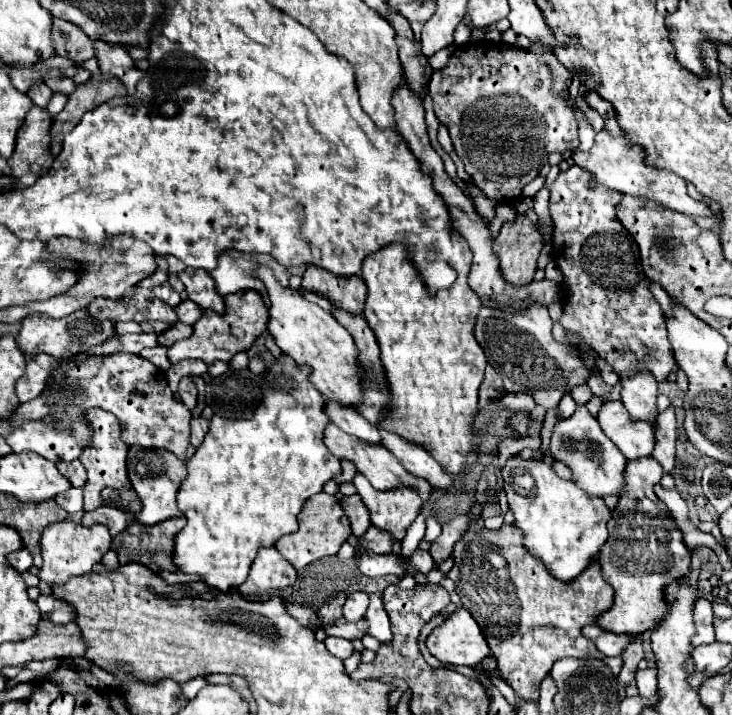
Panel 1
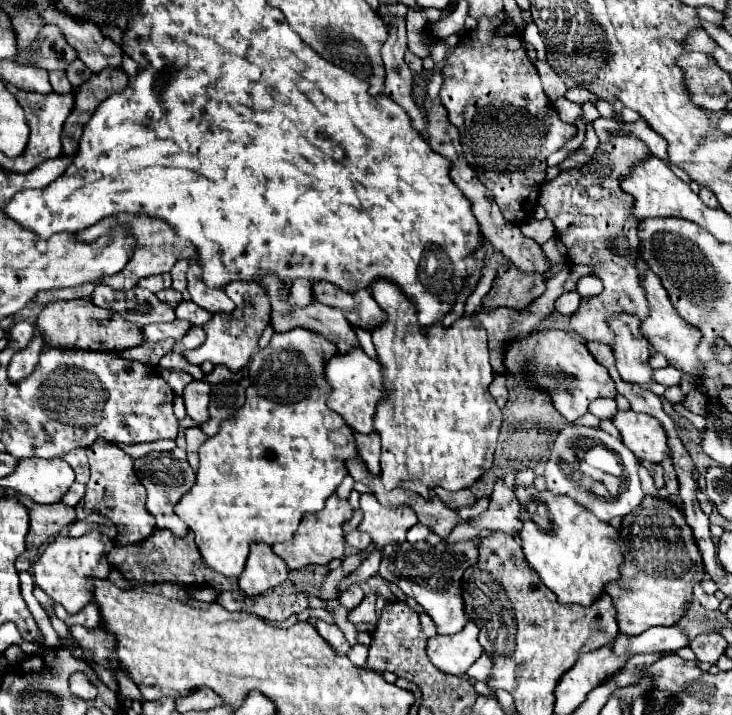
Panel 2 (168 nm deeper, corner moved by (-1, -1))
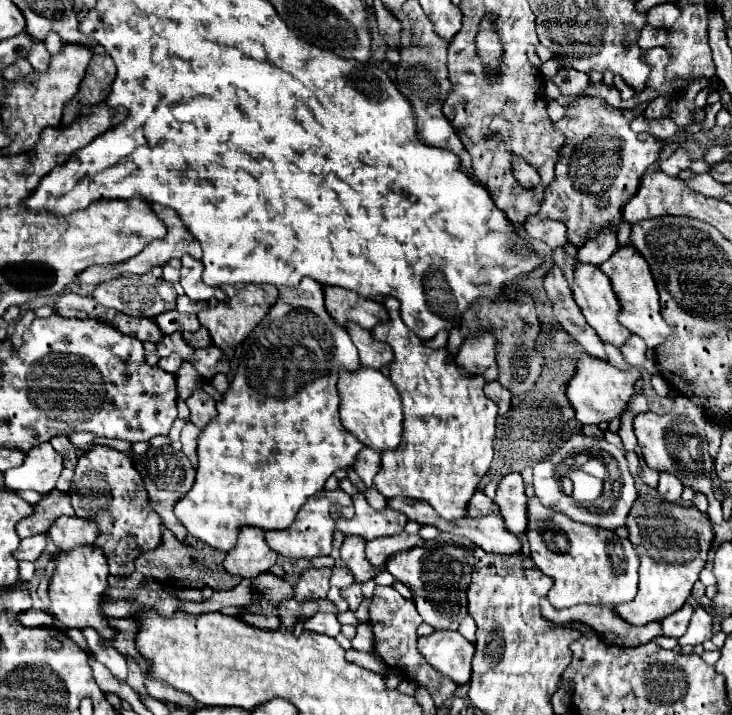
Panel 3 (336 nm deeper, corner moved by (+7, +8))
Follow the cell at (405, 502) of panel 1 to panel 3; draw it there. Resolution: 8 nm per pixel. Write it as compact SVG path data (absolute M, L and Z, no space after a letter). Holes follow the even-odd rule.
M362 493L352 495L352 501L354 501L356 515L352 519L339 516L335 520L336 531L340 531L346 537L358 535L364 541L372 541L378 537L392 537L392 535L398 535L408 521L402 513L396 513L392 509L374 511Z

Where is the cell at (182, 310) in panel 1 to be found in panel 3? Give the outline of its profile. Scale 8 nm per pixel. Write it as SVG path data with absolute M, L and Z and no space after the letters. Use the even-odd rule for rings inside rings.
M180 295L178 301L176 301L176 309L182 311L182 313L200 313L200 309L204 309L204 305L206 305L206 303L202 303L202 301L192 301L192 299L184 297L184 295Z

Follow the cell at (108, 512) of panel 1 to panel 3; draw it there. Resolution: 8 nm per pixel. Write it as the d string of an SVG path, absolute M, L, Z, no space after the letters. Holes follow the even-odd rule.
M60 517L58 521L54 521L48 535L52 537L52 541L60 551L72 551L74 547L92 545L98 537L98 529L94 521L88 519Z

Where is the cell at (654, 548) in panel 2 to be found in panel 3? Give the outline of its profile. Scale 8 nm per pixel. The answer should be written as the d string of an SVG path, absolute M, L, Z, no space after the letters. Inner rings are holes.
M650 495L634 501L626 527L640 557L640 587L636 601L618 605L616 613L620 613L628 623L646 625L660 621L686 603L692 585L698 581L698 575L706 565L710 543L714 541L714 527L710 517L696 507L680 507Z

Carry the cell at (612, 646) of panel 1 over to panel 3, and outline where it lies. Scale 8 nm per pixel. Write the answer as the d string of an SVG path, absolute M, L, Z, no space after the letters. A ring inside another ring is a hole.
M686 603L686 605L684 605L682 609L678 609L676 613L664 617L664 619L662 619L664 635L666 635L666 637L676 637L676 639L682 637L682 635L686 633L686 625L688 625L692 613L694 613L694 607Z

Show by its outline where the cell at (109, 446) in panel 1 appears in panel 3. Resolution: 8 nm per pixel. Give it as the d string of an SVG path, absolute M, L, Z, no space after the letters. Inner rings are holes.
M96 445L80 457L74 471L70 499L76 517L90 519L98 525L98 539L94 545L100 547L108 559L110 575L130 577L134 573L136 557L162 543L162 519L148 501L140 473L124 453L102 445Z

